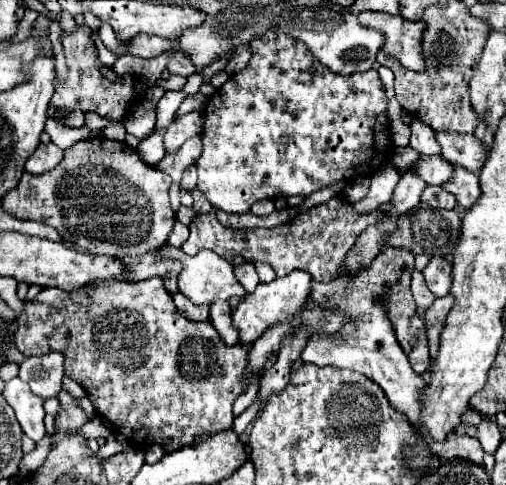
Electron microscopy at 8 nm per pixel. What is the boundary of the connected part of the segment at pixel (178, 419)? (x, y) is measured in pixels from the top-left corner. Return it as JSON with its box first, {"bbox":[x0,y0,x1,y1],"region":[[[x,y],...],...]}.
{"bbox":[16,278,256,452],"region":[[[148,278],[142,282],[124,282],[124,280],[98,280],[96,282],[96,290],[86,292],[86,288],[74,290],[74,292],[64,292],[58,288],[44,288],[32,302],[26,302],[24,312],[18,316],[18,330],[16,330],[16,346],[24,356],[42,356],[50,350],[58,350],[66,354],[66,376],[76,380],[88,394],[90,402],[94,404],[96,412],[100,412],[102,418],[106,418],[118,432],[122,432],[124,436],[128,436],[128,440],[132,444],[160,444],[164,446],[168,452],[174,452],[182,446],[190,446],[196,442],[198,436],[202,434],[214,434],[220,432],[224,428],[232,428],[234,416],[232,416],[232,404],[234,400],[248,390],[250,382],[256,380],[256,376],[250,376],[246,382],[242,382],[246,370],[248,370],[248,350],[240,344],[236,346],[226,346],[218,334],[218,330],[210,324],[210,322],[190,322],[188,318],[182,318],[182,314],[178,314],[172,296],[166,292],[162,278]]]}

